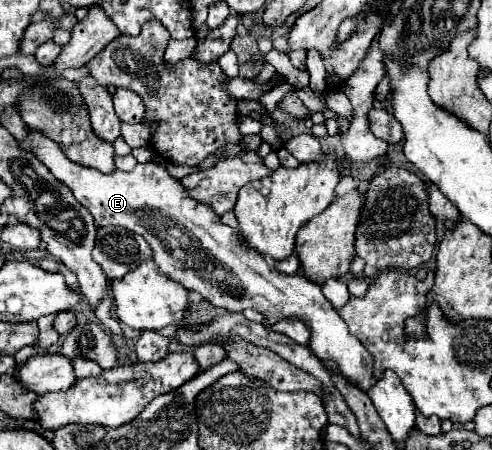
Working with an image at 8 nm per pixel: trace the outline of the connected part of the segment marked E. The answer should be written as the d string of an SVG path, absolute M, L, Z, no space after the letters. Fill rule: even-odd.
M30 127L18 145L22 151L32 153L44 163L58 181L70 187L74 197L94 215L96 225L120 225L142 235L152 247L152 259L162 275L178 281L188 291L198 291L212 305L234 313L256 309L268 319L268 323L286 317L302 319L312 329L308 347L320 361L336 361L340 371L350 381L358 383L362 391L368 391L376 383L372 377L372 355L356 337L350 337L344 319L322 295L320 285L308 281L300 273L292 277L282 275L274 267L268 267L268 261L254 249L242 249L236 231L226 227L208 205L192 201L192 197L180 189L180 181L164 167L150 161L146 165L136 165L132 171L100 173L72 163L56 141Z

